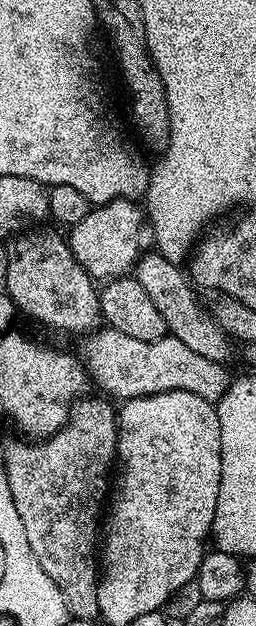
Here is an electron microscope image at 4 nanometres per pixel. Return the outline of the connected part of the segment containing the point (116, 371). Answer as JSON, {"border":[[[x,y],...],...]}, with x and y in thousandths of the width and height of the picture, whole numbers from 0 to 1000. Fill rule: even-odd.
{"border":[[[406,521],[352,530],[324,545],[316,578],[340,588],[352,610],[422,625],[402,626],[422,633],[453,631],[465,641],[664,625],[770,628],[770,634],[852,641],[910,607],[902,599],[887,601],[891,588],[875,581],[816,577],[785,570],[785,564],[754,564],[754,558],[734,558],[660,532],[613,545],[531,545],[457,526]]]}

